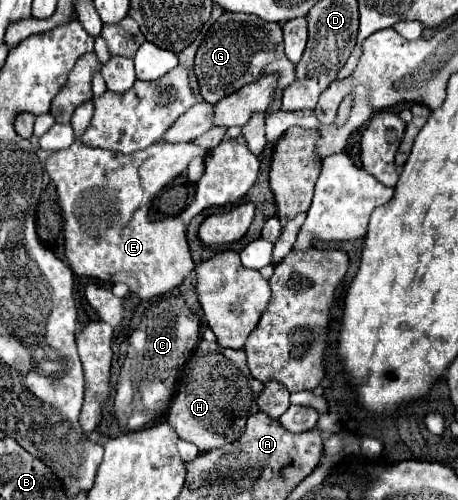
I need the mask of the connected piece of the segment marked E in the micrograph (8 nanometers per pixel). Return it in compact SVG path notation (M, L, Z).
M82 103L72 115L74 143L68 149L54 151L46 159L46 171L56 185L64 217L66 259L76 275L108 283L126 283L134 295L138 295L142 301L150 301L158 295L170 293L194 271L184 221L180 217L178 221L150 221L148 219L150 203L164 187L170 186L180 173L186 171L188 163L194 157L204 157L208 151L204 147L198 147L196 143L154 143L148 149L130 155L108 149L94 149L82 143L82 133L86 131L82 123L90 123L92 113L94 113L92 103Z

